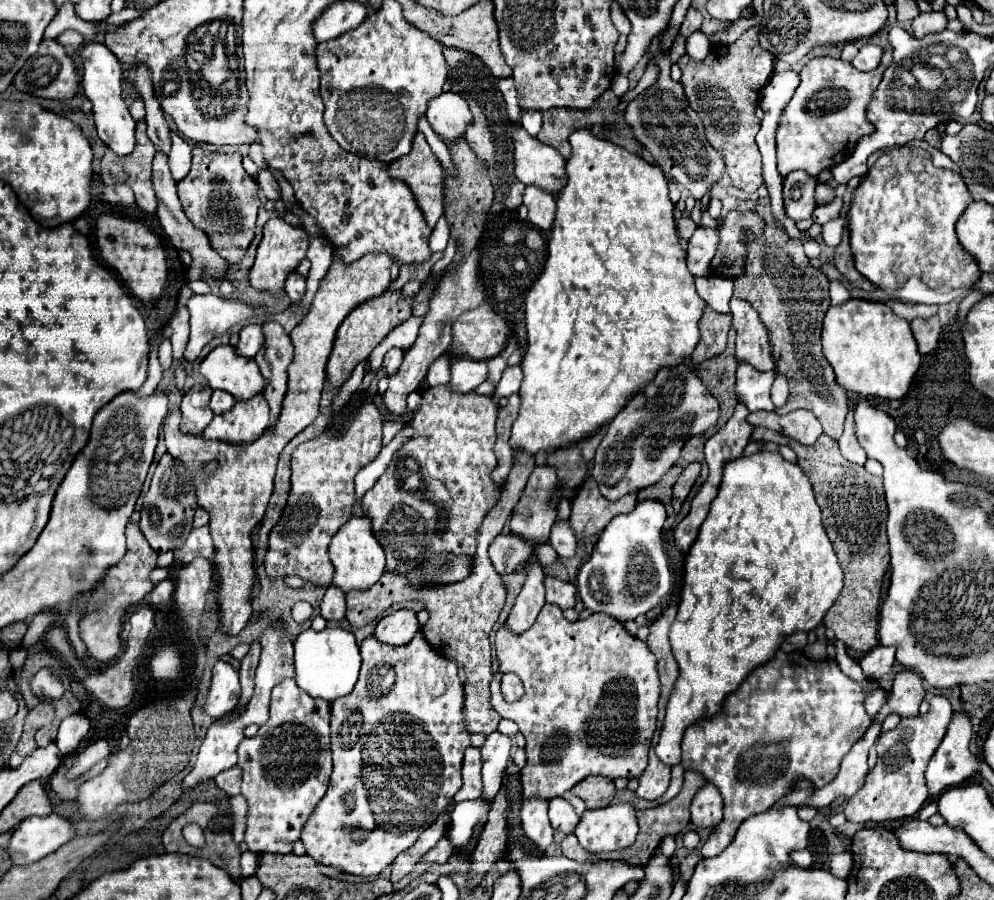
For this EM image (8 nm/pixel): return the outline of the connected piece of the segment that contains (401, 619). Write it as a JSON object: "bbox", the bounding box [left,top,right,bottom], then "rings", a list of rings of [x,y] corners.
{"bbox":[373,609,419,647],"rings":[[[399,609],[377,623],[373,637],[385,645],[401,647],[407,645],[417,631],[419,631],[419,623],[415,613],[409,609]]]}

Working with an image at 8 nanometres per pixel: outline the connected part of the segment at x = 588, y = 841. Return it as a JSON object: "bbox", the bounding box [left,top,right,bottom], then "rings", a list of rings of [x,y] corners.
{"bbox":[575,803,639,853],"rings":[[[619,803],[585,811],[575,829],[575,837],[589,853],[605,853],[631,847],[635,843],[637,831],[639,827],[635,809],[629,803]]]}

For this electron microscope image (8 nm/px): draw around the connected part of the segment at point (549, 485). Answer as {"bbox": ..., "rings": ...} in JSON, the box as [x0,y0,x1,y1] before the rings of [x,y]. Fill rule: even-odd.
{"bbox":[509,465,557,547],"rings":[[[549,465],[535,467],[513,511],[515,517],[509,521],[509,531],[517,537],[523,537],[533,547],[549,541],[551,525],[557,517],[557,509],[551,507],[551,495],[555,493],[557,483],[555,475],[557,471]]]}

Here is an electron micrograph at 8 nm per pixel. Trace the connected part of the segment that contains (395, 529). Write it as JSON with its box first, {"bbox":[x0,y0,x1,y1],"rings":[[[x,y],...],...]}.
{"bbox":[361,385,503,575],"rings":[[[437,385],[423,391],[423,407],[415,411],[409,423],[415,429],[415,437],[393,455],[387,471],[361,501],[363,515],[371,521],[371,531],[389,559],[385,571],[405,575],[407,571],[423,565],[423,561],[435,553],[451,553],[455,557],[465,555],[469,557],[469,565],[473,569],[479,525],[495,507],[495,501],[499,501],[499,493],[503,491],[503,485],[495,485],[495,481],[491,481],[491,473],[497,465],[497,457],[493,453],[495,419],[497,401],[493,397],[479,393],[461,395],[455,393],[451,385]]]}

